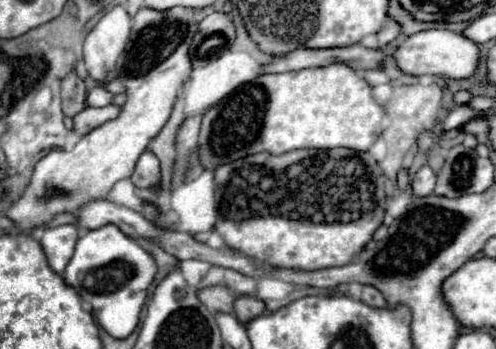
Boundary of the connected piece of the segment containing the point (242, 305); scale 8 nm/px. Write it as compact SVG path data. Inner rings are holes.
M238 295L234 301L234 313L238 321L248 321L252 317L260 317L264 313L266 305L262 299L254 295Z

